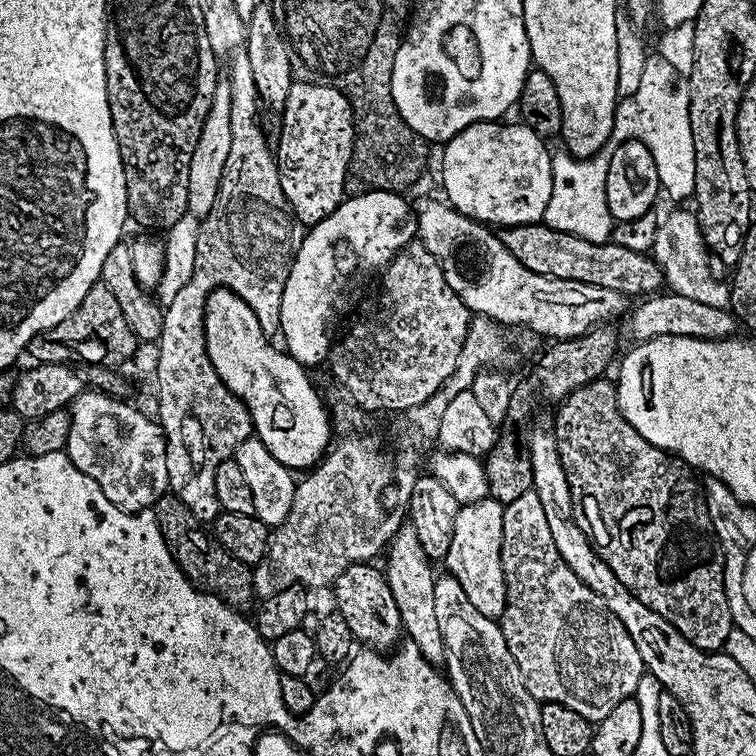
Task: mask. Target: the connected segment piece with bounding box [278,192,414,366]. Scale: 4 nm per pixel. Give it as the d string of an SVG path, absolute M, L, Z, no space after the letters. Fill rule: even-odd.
M364 192L361 196L349 195L347 198L341 200L340 205L326 218L322 218L322 222L311 225L304 233L304 241L300 243L300 248L296 252L296 257L292 263L290 270L290 278L286 278L286 290L282 290L282 314L280 315L280 327L278 329L279 335L284 335L283 347L286 349L288 355L293 356L299 364L311 366L311 364L320 364L329 359L332 345L334 343L334 335L332 331L336 328L336 323L340 320L340 311L343 310L344 304L348 304L352 300L352 295L360 288L360 280L364 280L367 276L375 277L377 273L384 269L393 258L396 257L397 252L401 252L406 245L413 243L414 240L414 208L404 201L405 197L399 192Z

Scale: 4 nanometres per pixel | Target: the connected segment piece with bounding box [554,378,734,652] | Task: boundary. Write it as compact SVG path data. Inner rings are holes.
M601 378L591 380L586 386L571 392L567 398L559 401L557 412L554 412L554 423L556 426L556 449L562 458L562 466L566 470L566 478L572 487L572 495L578 505L579 515L586 525L586 531L592 541L596 552L614 570L618 582L626 586L642 602L642 606L650 606L654 614L662 614L670 626L674 626L691 644L698 646L704 652L719 652L724 643L728 641L728 635L734 630L730 606L726 598L726 586L724 585L724 552L720 548L720 539L716 537L714 526L710 522L710 510L708 509L708 498L704 495L701 481L695 480L693 469L689 468L683 460L663 452L658 446L646 442L630 422L620 412L616 401L616 385L611 379Z

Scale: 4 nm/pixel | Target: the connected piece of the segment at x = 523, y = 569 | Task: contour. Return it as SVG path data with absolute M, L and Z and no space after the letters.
M533 491L521 494L519 498L514 498L514 502L504 505L502 570L506 582L506 606L504 607L504 613L498 617L498 623L502 634L506 638L506 646L510 650L510 654L514 654L514 662L518 662L518 670L526 682L526 690L530 690L530 694L535 700L545 704L570 706L570 710L574 710L574 714L582 714L582 718L598 722L602 718L606 718L606 714L610 714L610 710L614 710L614 706L618 706L618 702L635 697L638 682L646 675L642 654L638 654L638 646L634 646L634 638L630 638L626 626L617 624L616 617L605 606L604 599L594 590L590 590L590 586L586 586L586 582L582 582L582 578L578 578L578 574L574 574L574 570L570 570L570 566L566 566L566 562L562 562L562 558L558 554L558 546L554 546L554 537L550 534L550 526L546 523L546 514L542 510L542 502L538 502L538 498Z

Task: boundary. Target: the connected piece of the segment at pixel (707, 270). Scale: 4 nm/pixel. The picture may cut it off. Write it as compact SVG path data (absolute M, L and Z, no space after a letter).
M695 211L670 213L656 228L650 255L662 270L665 285L671 291L682 294L682 298L694 298L694 302L703 302L706 306L729 307L729 285L716 281L716 272L712 269L713 261L708 249L704 247L702 230L696 221Z

